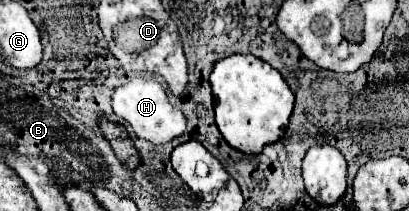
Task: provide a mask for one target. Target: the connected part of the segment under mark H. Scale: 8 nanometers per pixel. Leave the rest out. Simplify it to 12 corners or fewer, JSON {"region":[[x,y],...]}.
{"region":[[131,78],[113,112],[139,138],[165,144],[185,132],[161,82]]}

